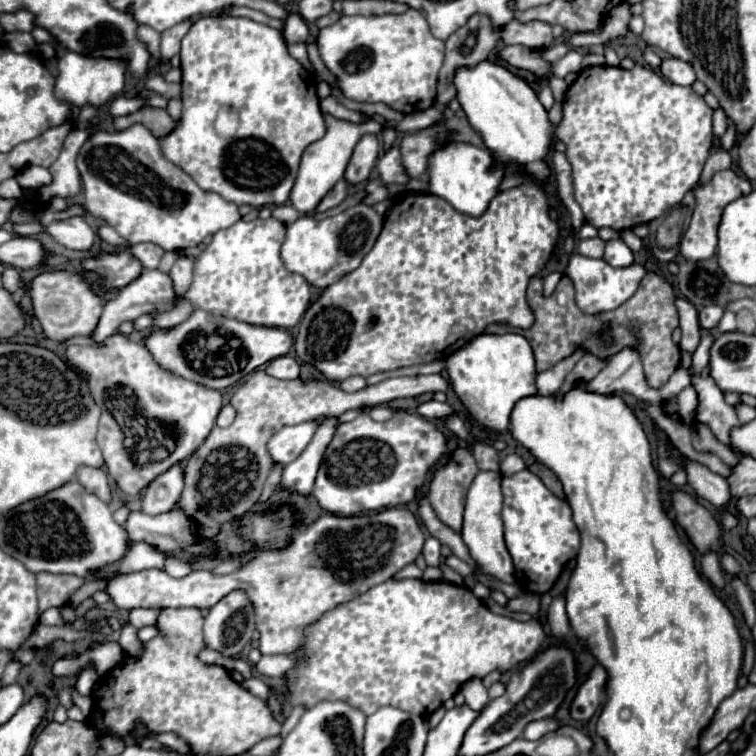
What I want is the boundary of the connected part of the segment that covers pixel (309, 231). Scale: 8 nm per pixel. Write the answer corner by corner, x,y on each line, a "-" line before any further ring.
356,204
322,220
306,214
286,226
286,238
280,248
280,256
290,272
302,274
312,286
324,290
360,266
362,258
376,244
380,232
382,218
366,204

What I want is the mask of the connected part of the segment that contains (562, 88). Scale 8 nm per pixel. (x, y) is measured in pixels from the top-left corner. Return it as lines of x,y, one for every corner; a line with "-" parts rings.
550,78
550,82
552,82
552,96
554,96
554,100
556,102
562,102
568,84
562,78

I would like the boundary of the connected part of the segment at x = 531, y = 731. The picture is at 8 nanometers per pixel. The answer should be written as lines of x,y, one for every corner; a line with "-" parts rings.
544,718
544,720
534,720
530,722
524,732
522,732
522,738
524,740
540,740
544,738
546,734
552,734
560,728
560,722
556,718

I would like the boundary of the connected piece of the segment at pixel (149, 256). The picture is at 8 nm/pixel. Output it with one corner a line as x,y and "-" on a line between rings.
132,244
130,252
138,256
146,268
154,268
162,256
162,250
154,244

